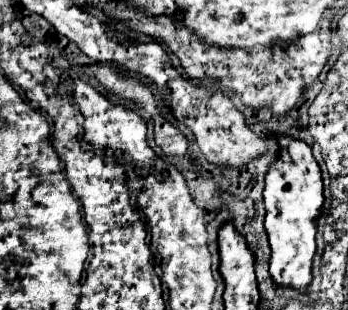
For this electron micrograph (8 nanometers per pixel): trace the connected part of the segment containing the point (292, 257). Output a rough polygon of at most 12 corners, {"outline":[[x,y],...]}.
{"outline":[[279,137],[265,177],[269,273],[311,283],[321,169],[311,147]]}

